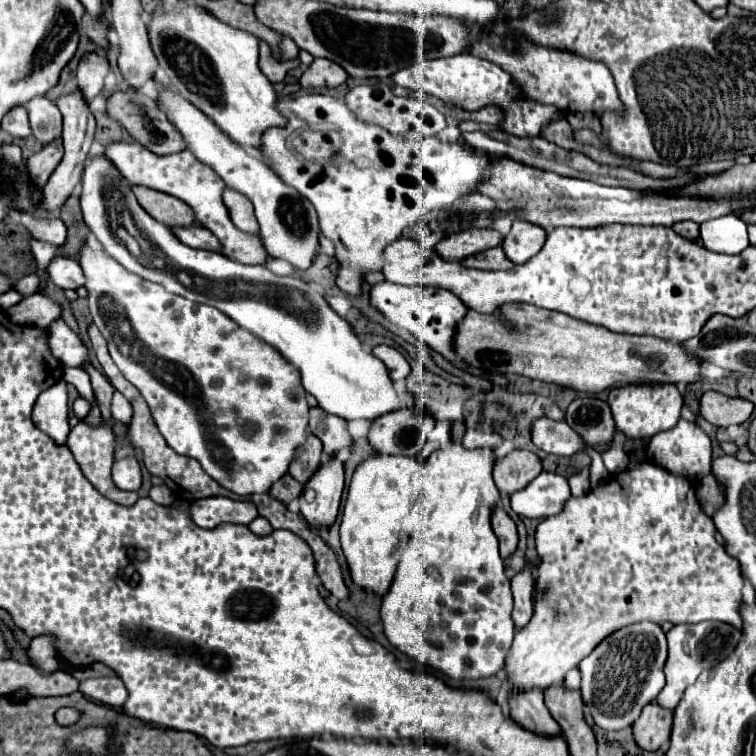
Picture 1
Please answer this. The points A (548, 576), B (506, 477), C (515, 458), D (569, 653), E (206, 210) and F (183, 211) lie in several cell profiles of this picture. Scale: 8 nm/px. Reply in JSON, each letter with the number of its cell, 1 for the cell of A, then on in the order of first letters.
{"A":1,"B":2,"C":2,"D":1,"E":3,"F":4}

